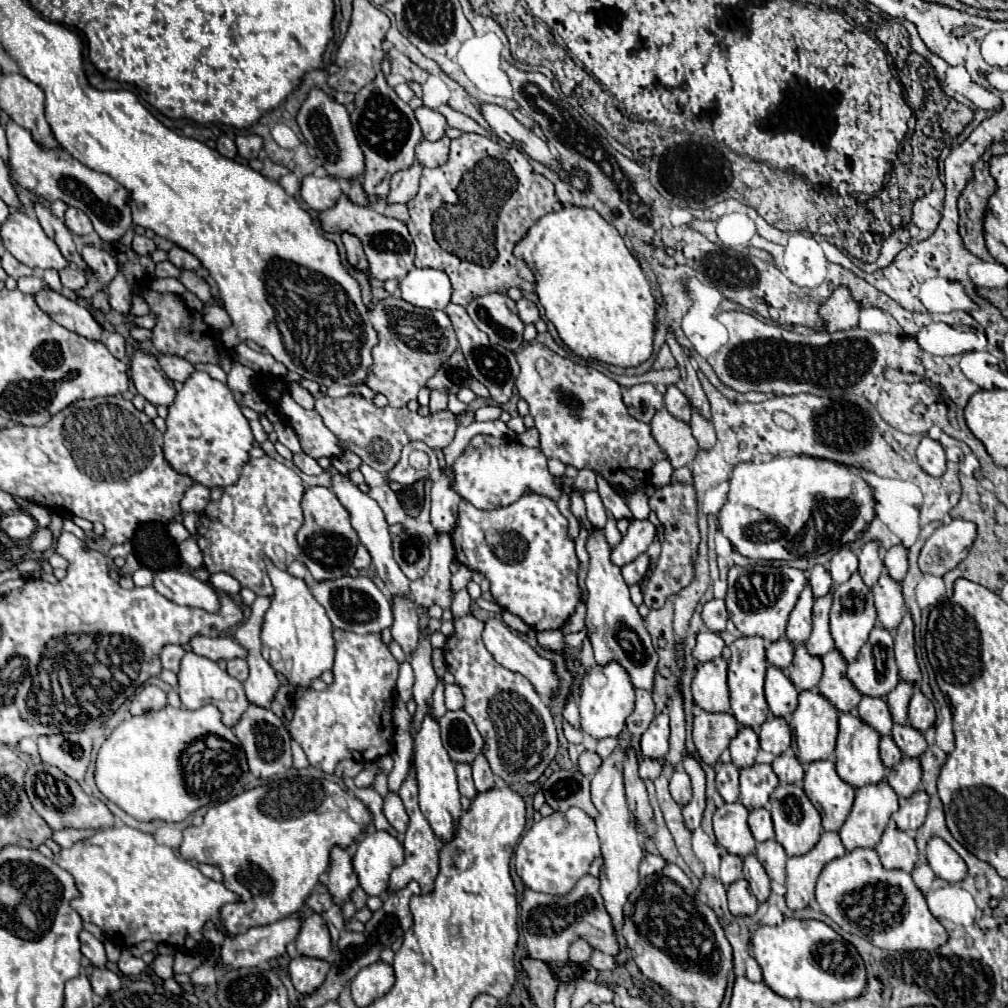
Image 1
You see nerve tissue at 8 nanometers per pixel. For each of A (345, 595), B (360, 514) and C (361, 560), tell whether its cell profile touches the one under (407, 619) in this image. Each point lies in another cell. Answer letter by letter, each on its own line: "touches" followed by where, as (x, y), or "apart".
A: touches (392, 612)
B: touches (402, 597)
C: apart

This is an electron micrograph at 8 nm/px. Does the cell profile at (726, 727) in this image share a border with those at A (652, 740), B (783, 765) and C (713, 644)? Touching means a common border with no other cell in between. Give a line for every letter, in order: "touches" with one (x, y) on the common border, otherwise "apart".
A: apart
B: apart
C: apart

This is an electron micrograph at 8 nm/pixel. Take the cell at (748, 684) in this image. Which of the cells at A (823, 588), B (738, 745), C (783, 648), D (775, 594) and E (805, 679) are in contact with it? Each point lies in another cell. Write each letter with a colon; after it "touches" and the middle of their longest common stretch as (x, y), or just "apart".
A: apart
B: touches (750, 727)
C: touches (765, 654)
D: touches (753, 636)
E: apart

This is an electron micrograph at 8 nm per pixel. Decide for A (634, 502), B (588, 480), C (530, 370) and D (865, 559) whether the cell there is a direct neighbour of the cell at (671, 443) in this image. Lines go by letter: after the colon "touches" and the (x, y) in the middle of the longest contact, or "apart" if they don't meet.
A: apart
B: apart
C: touches (657, 442)
D: apart

